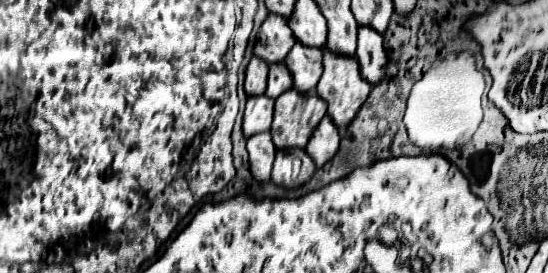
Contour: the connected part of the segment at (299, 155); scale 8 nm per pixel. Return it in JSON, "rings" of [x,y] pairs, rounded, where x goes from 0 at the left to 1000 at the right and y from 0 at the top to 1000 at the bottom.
{"rings":[[[531,542],[531,549],[505,549],[495,659],[502,674],[516,674],[524,689],[542,689],[568,652],[575,630],[575,601],[557,549]]]}

